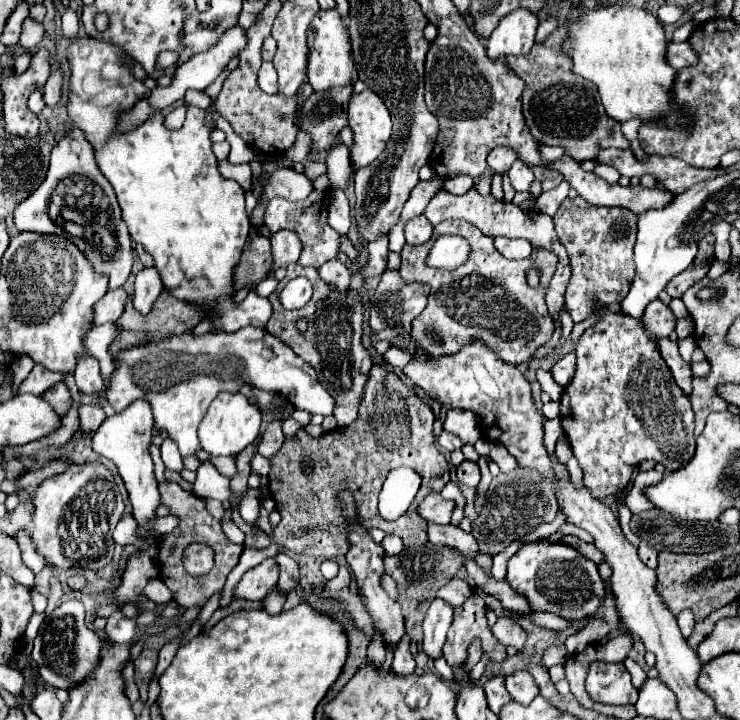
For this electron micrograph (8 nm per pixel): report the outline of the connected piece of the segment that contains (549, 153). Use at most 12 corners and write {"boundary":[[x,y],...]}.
{"boundary":[[538,142],[542,158],[548,161],[565,153],[564,148]]}

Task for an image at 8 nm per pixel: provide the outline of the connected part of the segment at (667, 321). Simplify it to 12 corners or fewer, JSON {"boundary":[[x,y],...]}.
{"boundary":[[661,300],[647,304],[641,322],[657,338],[675,330],[675,316]]}

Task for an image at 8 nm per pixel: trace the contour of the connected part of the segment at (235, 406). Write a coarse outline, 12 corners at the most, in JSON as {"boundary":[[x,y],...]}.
{"boundary":[[219,392],[199,426],[211,456],[237,456],[261,432],[261,410]]}

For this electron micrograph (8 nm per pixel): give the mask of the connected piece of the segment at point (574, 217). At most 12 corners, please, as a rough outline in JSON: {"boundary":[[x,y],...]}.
{"boundary":[[577,196],[553,222],[573,268],[573,322],[621,302],[637,214]]}

